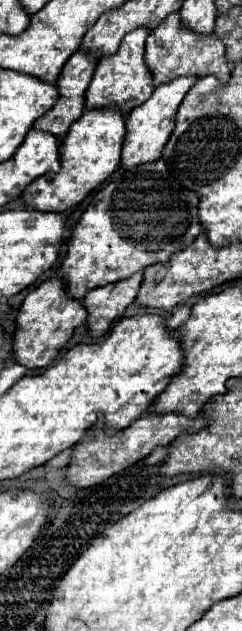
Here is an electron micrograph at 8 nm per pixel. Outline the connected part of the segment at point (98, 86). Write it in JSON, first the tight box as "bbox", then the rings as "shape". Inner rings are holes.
{"bbox":[85,28,153,116],"shape":[[[137,28],[133,32],[129,32],[119,50],[109,56],[103,58],[93,74],[93,80],[85,92],[85,108],[87,110],[95,110],[95,108],[107,108],[107,106],[119,106],[119,110],[127,116],[133,108],[141,106],[151,94],[153,94],[153,78],[145,66],[145,38],[149,36],[147,28]]]}

